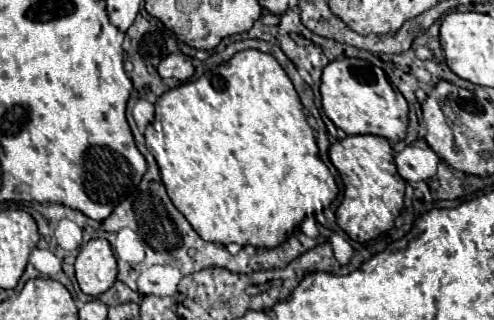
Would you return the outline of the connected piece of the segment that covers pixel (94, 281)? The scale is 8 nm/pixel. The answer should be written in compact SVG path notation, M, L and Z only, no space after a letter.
M92 239L82 245L76 257L76 281L82 293L98 297L116 281L116 259L106 239Z

